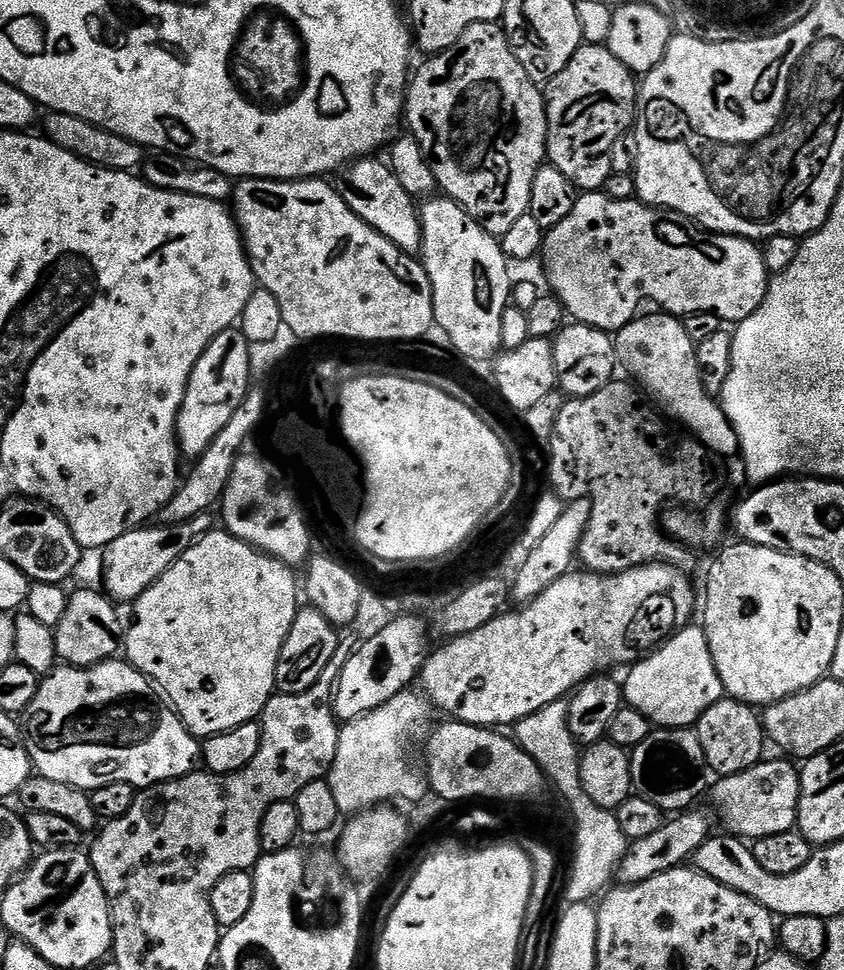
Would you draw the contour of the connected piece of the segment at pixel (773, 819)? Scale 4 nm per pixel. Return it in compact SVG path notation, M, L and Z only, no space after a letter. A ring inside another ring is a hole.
M765 759L745 772L721 776L711 785L712 804L731 835L755 842L770 834L782 834L796 828L800 801L800 768L792 765L795 763L791 759L780 759L784 760Z

